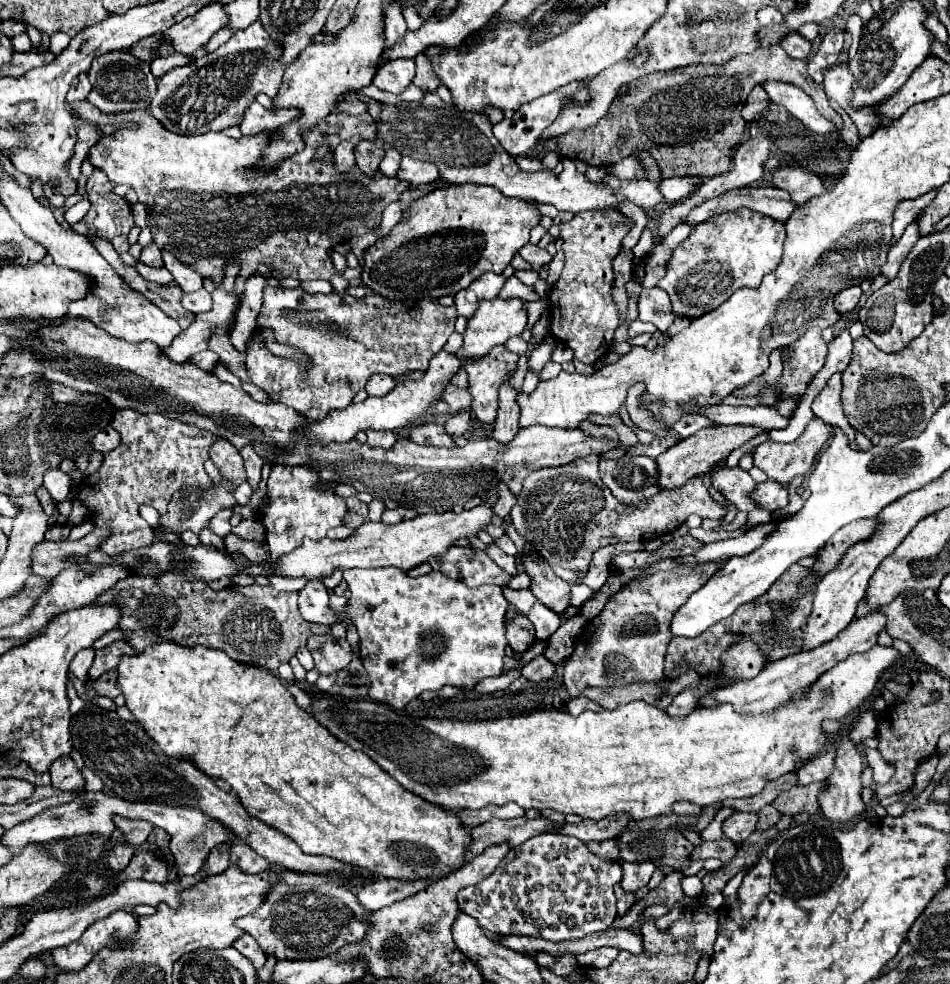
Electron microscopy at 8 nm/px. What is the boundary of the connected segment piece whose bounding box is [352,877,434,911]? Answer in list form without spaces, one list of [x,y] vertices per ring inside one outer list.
[[[378,879],[372,883],[366,883],[364,889],[356,887],[352,889],[354,895],[358,897],[360,905],[364,905],[364,909],[368,911],[378,911],[386,905],[392,905],[396,901],[402,901],[418,891],[422,891],[426,885],[434,883],[434,879],[418,879],[418,881],[398,881],[398,879]]]

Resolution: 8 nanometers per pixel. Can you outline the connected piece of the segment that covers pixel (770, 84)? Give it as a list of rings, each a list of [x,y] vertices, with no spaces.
[[[762,81],[760,85],[764,87],[764,91],[774,103],[784,105],[796,119],[800,119],[814,133],[826,135],[834,131],[834,123],[818,115],[816,105],[812,105],[810,97],[802,89],[796,89],[796,85],[788,85],[780,81]]]

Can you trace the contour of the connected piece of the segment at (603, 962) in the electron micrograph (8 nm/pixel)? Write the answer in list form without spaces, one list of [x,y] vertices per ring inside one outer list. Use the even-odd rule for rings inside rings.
[[[600,947],[578,954],[576,958],[581,967],[608,967],[618,957],[618,953],[620,951],[614,947]]]

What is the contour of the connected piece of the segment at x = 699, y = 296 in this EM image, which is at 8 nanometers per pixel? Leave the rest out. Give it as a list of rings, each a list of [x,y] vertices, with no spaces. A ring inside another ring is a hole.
[[[738,209],[734,213],[728,211],[712,217],[712,221],[704,221],[698,227],[694,227],[690,237],[672,249],[666,275],[658,283],[658,287],[670,295],[674,317],[688,317],[688,319],[700,317],[720,307],[724,301],[728,301],[732,291],[742,287],[756,289],[762,283],[762,277],[772,269],[776,269],[776,265],[780,263],[784,237],[786,237],[784,225],[776,225],[772,217],[764,217],[762,213],[756,213],[752,209]]]

